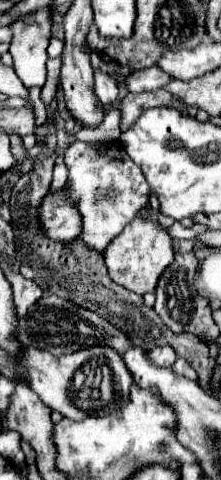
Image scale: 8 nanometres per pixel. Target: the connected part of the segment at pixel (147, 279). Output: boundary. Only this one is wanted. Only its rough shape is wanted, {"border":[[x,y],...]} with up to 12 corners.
{"border":[[135,217],[105,251],[109,277],[153,293],[175,257],[169,231]]}

